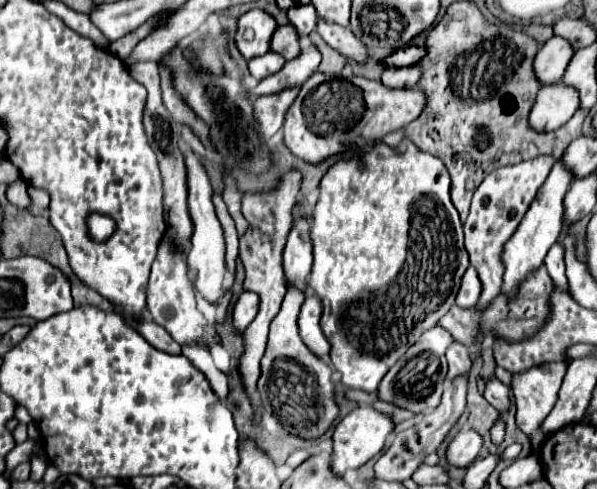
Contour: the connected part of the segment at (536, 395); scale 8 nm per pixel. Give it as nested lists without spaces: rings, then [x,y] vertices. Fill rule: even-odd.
[[[545,363],[541,367],[533,367],[533,369],[525,371],[525,373],[513,375],[513,395],[515,395],[515,405],[517,405],[517,425],[519,425],[519,429],[523,433],[527,433],[533,451],[539,452],[545,441],[545,435],[542,431],[539,431],[539,425],[549,415],[549,411],[553,409],[553,405],[557,401],[557,393],[559,393],[565,371],[567,371],[565,363]]]

